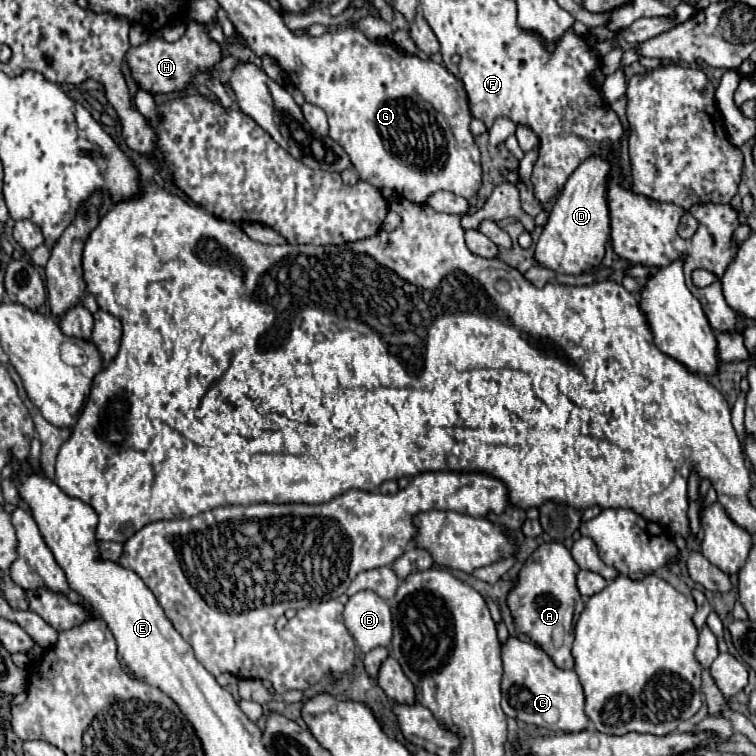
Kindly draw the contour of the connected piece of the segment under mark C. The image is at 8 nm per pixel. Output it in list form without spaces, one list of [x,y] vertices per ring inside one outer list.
[[[509,638],[503,652],[503,712],[515,720],[561,732],[581,732],[589,726],[585,714],[585,694],[573,670],[559,670],[551,658],[535,644],[519,638]]]

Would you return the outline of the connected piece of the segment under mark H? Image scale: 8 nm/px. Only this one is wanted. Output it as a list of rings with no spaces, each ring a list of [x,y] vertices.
[[[193,20],[187,24],[185,36],[177,42],[149,38],[145,44],[131,48],[127,52],[127,62],[131,66],[135,82],[151,94],[169,94],[175,90],[183,90],[197,72],[207,72],[209,66],[217,64],[219,60],[221,60],[221,46],[207,38],[203,24]]]

